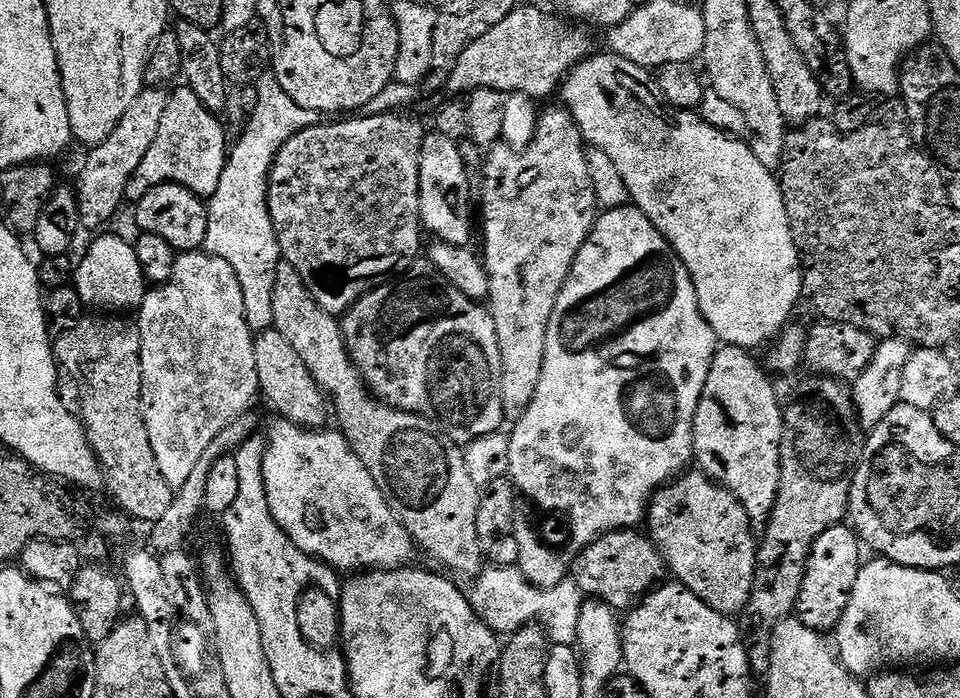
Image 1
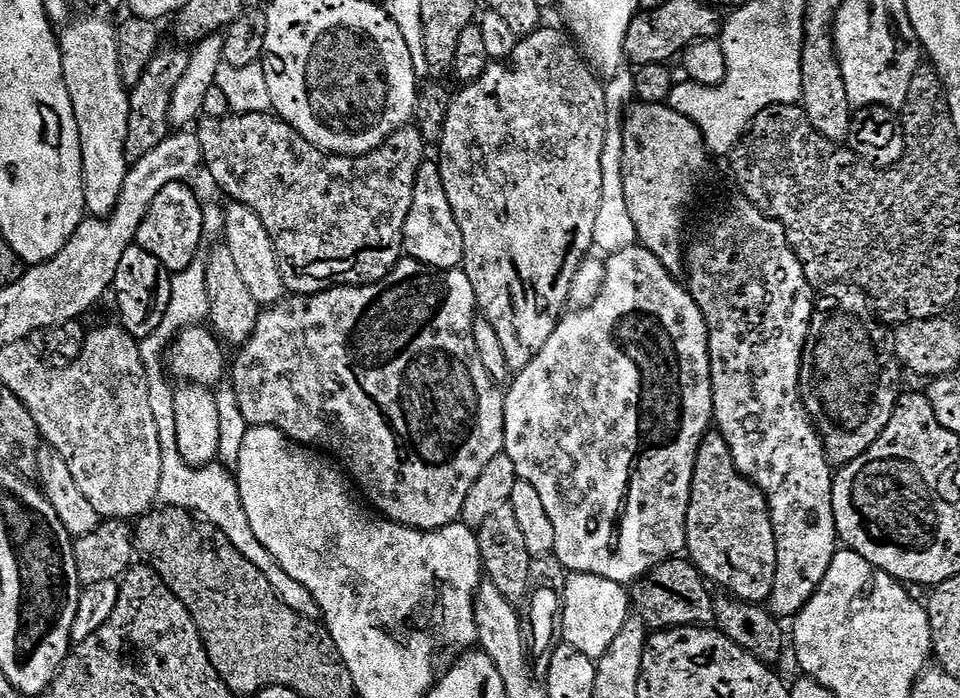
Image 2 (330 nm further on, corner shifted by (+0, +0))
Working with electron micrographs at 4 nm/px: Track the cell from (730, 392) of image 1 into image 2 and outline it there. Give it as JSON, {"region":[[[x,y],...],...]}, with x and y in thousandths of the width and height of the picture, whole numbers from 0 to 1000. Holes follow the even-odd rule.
{"region":[[[739,622],[733,626],[733,635],[729,638],[729,653],[725,658],[725,685],[721,689],[721,726],[719,729],[720,749],[717,752],[717,782],[716,789],[719,792],[719,801],[729,821],[739,832],[751,837],[754,842],[759,842],[761,852],[768,860],[778,860],[780,862],[796,862],[804,852],[804,845],[808,838],[808,818],[813,809],[813,775],[810,772],[809,752],[804,752],[805,729],[801,726],[800,712],[792,702],[791,698],[774,676],[770,675],[767,668],[767,660],[763,656],[763,643],[759,642],[757,630],[753,623]],[[721,791],[721,792],[720,792]],[[763,814],[767,819],[772,819],[775,825],[758,825],[763,819]]]}

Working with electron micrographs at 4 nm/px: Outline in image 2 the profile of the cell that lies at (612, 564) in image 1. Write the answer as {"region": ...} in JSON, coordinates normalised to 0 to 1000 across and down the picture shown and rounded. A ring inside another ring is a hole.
{"region":[[[697,799],[683,814],[679,815],[670,831],[657,844],[656,854],[663,865],[679,888],[684,888],[689,901],[711,900],[714,897],[738,897],[744,888],[744,865],[742,854],[738,850],[739,832],[729,821],[729,815],[717,799]]]}

